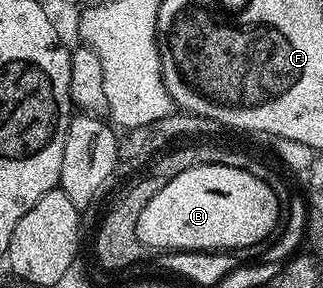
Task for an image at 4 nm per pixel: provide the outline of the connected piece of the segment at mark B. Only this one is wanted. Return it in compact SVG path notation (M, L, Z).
M202 163L163 182L160 193L140 213L138 240L147 248L162 247L163 252L257 248L279 226L278 210L277 194L252 173Z

